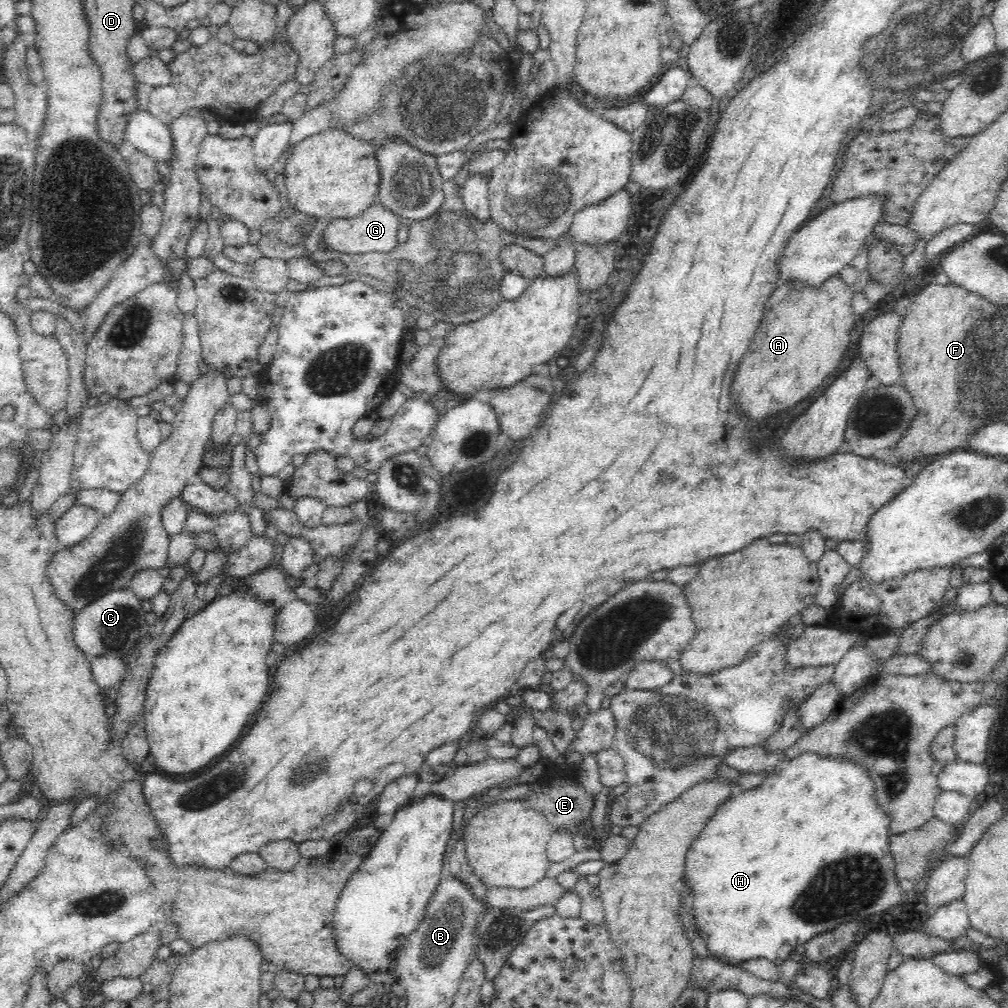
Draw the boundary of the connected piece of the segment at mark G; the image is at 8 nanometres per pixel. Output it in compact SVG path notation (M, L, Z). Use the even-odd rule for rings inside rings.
M372 204L364 212L345 219L329 219L323 231L322 247L333 253L364 254L367 252L390 252L397 244L400 217L380 204Z

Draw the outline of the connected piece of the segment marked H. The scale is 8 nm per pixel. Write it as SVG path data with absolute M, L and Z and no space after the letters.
M805 752L788 760L784 768L769 774L756 788L736 790L728 800L716 808L690 846L685 860L683 883L690 886L694 896L694 924L700 930L700 939L704 943L703 952L712 953L712 958L734 966L737 966L739 962L752 959L768 959L774 964L782 964L789 958L788 955L797 944L804 944L821 932L829 931L838 924L852 920L859 921L906 905L906 893L902 891L896 879L897 873L889 842L892 832L889 828L890 815L878 807L874 798L874 784L870 780L868 771L860 767L860 764L842 757L826 757Z

